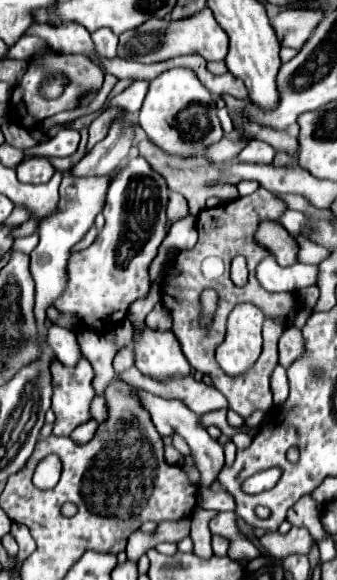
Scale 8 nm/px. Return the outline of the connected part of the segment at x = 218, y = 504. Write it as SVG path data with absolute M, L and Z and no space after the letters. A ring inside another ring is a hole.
M208 487L198 489L198 503L204 509L216 509L216 511L234 511L234 499L226 491L214 491Z

